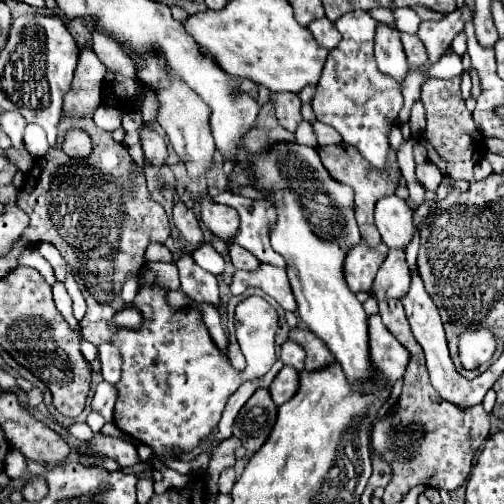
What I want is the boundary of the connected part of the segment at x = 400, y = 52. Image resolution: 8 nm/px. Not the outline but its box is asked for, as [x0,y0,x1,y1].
[376,24,408,82]

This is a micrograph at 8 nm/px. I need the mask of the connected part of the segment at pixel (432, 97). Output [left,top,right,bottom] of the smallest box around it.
[422,76,484,180]

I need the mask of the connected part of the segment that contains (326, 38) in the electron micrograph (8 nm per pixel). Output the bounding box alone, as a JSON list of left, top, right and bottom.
[308,18,340,50]

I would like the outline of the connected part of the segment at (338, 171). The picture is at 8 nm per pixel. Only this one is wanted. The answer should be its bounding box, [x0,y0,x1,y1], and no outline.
[318,142,400,246]

